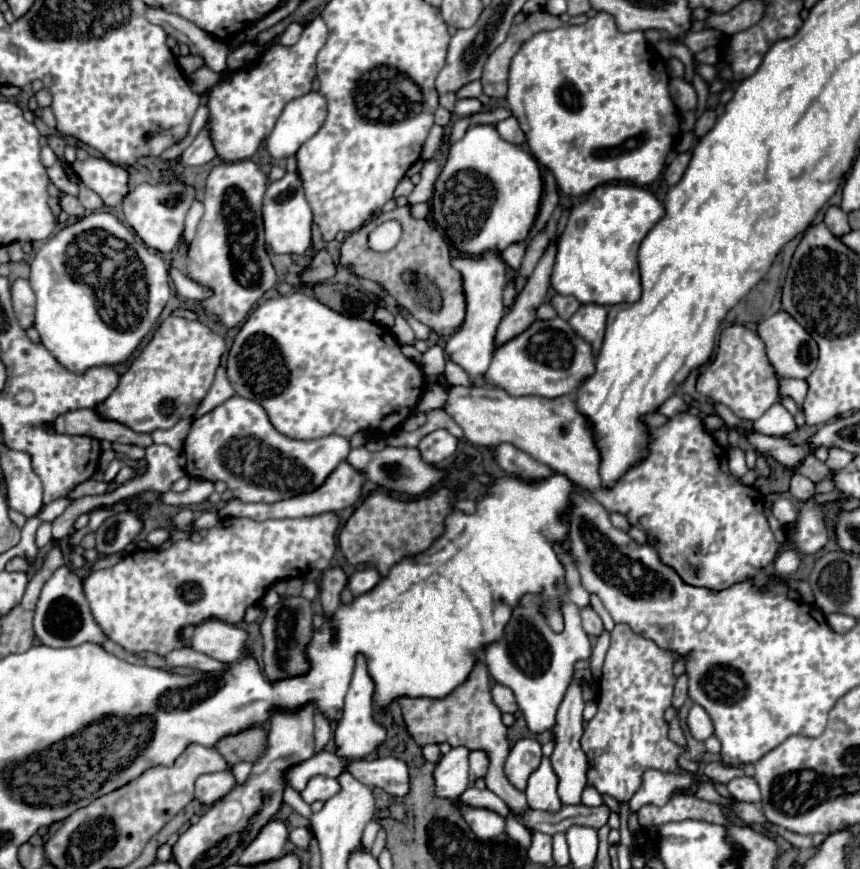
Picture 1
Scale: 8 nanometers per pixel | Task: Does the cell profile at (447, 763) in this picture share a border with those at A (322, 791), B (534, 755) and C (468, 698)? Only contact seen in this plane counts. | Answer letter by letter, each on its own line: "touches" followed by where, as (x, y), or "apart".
A: apart
B: apart
C: touches (461, 745)

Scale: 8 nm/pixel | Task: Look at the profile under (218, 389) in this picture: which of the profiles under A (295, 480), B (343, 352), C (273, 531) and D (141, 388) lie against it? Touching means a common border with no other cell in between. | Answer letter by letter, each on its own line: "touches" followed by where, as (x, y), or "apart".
A: touches (214, 407)
B: touches (228, 379)
C: apart
D: touches (209, 389)

